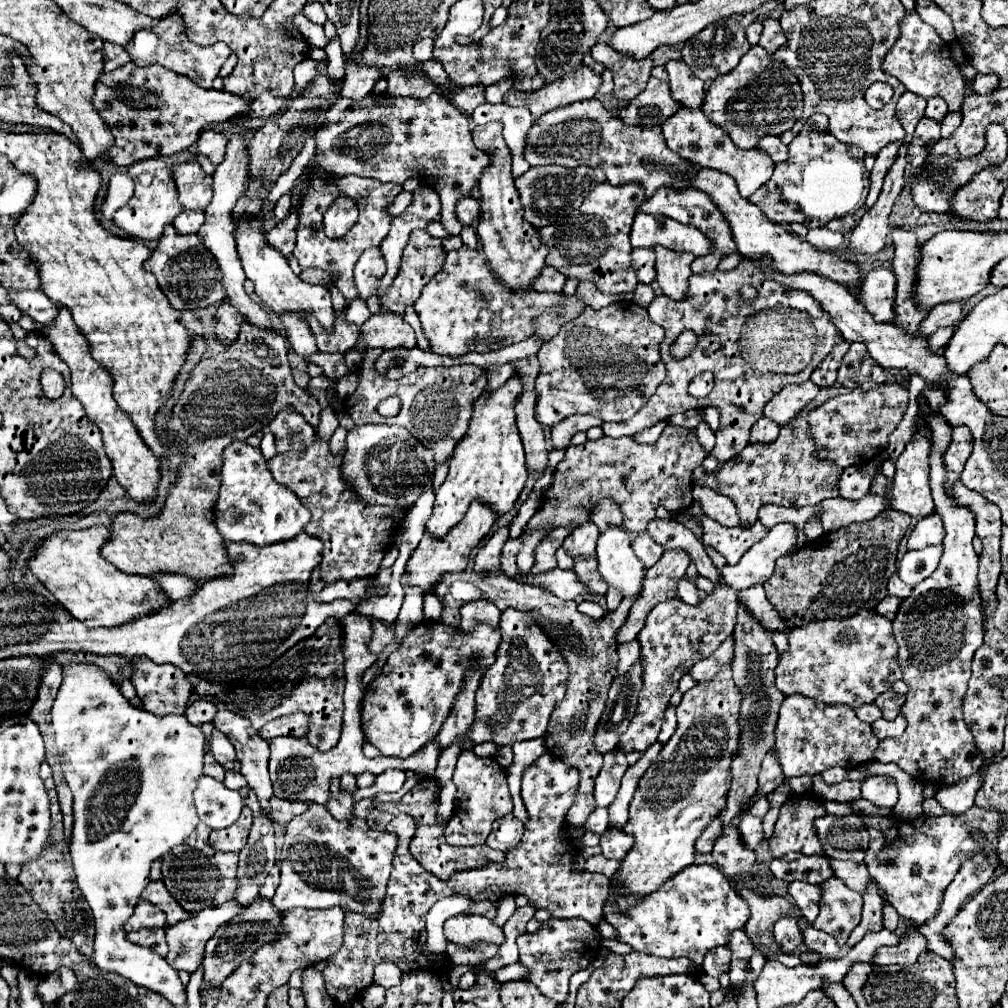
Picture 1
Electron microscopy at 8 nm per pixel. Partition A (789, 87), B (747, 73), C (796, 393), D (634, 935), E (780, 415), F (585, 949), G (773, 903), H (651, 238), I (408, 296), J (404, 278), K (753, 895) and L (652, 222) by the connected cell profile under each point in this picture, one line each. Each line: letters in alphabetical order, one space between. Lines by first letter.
A B
C E
D
F
G K
H L
I J

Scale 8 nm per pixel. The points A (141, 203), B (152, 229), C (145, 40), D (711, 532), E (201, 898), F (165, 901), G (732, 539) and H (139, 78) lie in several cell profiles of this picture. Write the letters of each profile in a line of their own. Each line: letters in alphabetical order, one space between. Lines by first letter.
A B
C
D G
E
F
H

